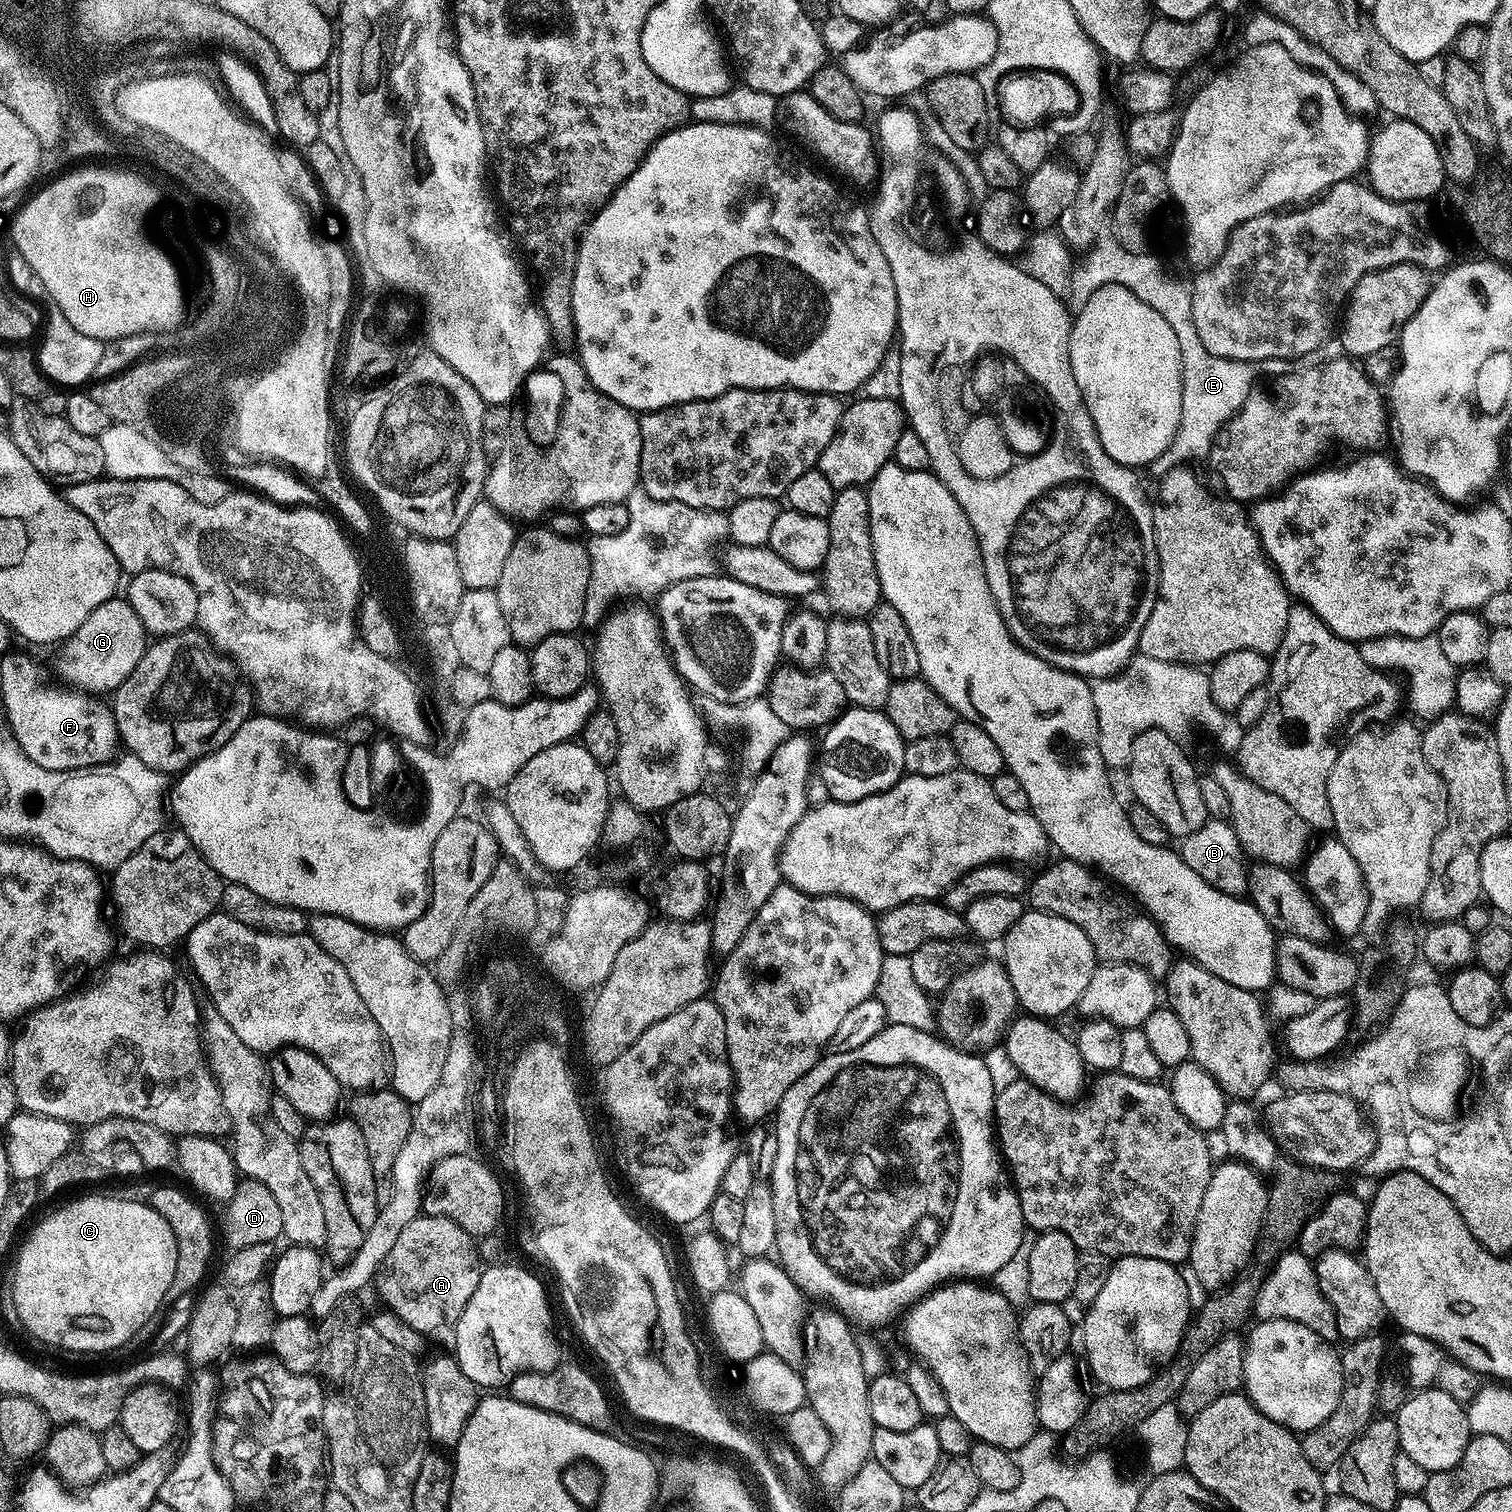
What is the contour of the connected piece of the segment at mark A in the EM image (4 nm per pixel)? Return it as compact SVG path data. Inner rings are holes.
M420 1214L416 1220L410 1222L398 1242L391 1247L378 1273L380 1294L384 1298L389 1311L398 1314L406 1326L414 1326L414 1330L431 1334L439 1330L443 1324L455 1325L456 1319L466 1310L466 1302L470 1302L470 1294L478 1290L478 1282L482 1271L482 1261L478 1251L478 1244L469 1236L462 1226L458 1226L449 1216L425 1216Z

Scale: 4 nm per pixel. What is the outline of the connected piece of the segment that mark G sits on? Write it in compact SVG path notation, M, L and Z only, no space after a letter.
M113 598L102 602L102 606L98 606L98 610L94 610L90 614L90 618L86 618L86 622L82 622L82 626L78 626L76 633L63 641L64 653L60 656L60 672L68 679L65 681L78 690L89 694L104 694L100 692L112 694L115 693L119 684L126 682L126 678L130 678L130 674L134 674L134 666L138 666L138 662L142 662L142 654L147 650L149 643L150 633L144 627L142 618L138 618L138 614L134 614L134 606L130 606L127 599Z

